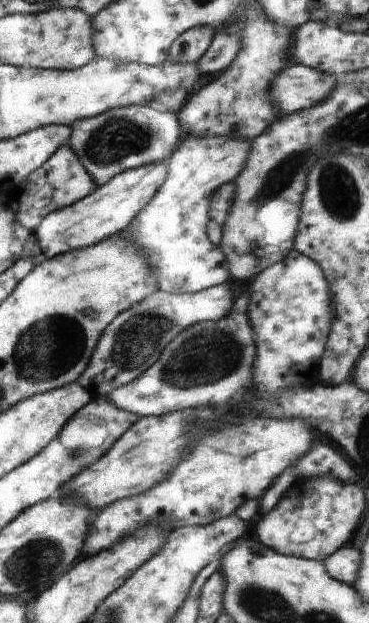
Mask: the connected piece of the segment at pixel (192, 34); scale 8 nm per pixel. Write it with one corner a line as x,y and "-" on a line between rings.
197,25
197,27
187,29
172,43
169,58
182,62
198,61
209,49
214,33
215,31
207,25

